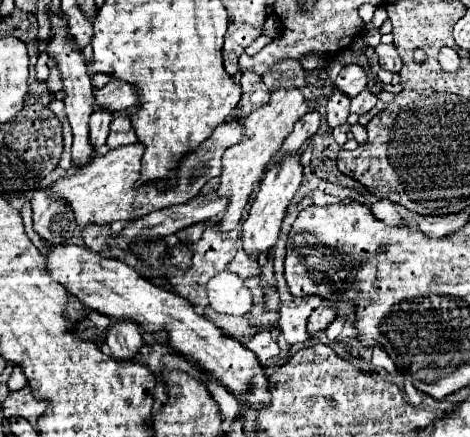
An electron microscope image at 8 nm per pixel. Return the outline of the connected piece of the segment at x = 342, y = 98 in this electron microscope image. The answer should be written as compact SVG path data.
M333 89L327 103L327 123L331 127L343 125L347 121L347 115L349 115L349 97L339 89Z

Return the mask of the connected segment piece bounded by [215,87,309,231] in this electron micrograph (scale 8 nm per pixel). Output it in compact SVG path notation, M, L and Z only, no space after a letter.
M295 87L289 91L283 89L273 89L269 103L265 103L261 109L255 109L247 119L245 119L245 137L239 145L229 147L223 153L223 173L221 173L221 183L217 189L219 197L229 199L229 205L223 213L223 217L215 223L219 231L233 231L239 227L241 213L251 197L251 193L257 189L261 183L261 177L267 169L267 163L273 159L273 155L281 149L285 137L291 133L293 125L297 119L301 119L309 111L309 105Z

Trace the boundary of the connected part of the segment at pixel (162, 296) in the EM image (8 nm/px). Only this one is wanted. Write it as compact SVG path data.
M47 243L47 251L43 253L43 257L47 261L47 273L53 277L53 281L65 285L67 291L73 293L85 307L89 307L93 311L99 311L99 313L103 313L107 317L129 319L129 321L133 319L135 323L143 325L143 329L147 333L155 333L157 329L165 329L169 333L169 345L175 351L181 351L181 353L193 357L195 363L201 369L209 371L211 377L215 377L219 385L227 387L239 399L245 397L245 401L251 403L251 409L259 409L261 405L269 403L269 387L267 387L269 383L267 383L267 377L261 371L261 365L259 365L257 357L249 349L245 349L239 341L225 335L213 321L205 319L187 299L171 293L169 289L153 285L149 279L141 277L133 267L129 267L129 265L117 261L117 259L107 259L101 253L95 253L95 251L87 249L87 247L79 247L79 245L73 245L73 243L61 243L61 245L49 245Z

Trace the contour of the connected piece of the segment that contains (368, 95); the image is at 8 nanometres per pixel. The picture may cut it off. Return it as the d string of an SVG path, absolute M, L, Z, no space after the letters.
M365 89L365 91L361 91L359 95L355 95L355 97L351 99L351 111L357 113L357 115L363 115L363 113L367 113L369 109L373 109L377 101L379 101L379 99L377 99L369 89Z

